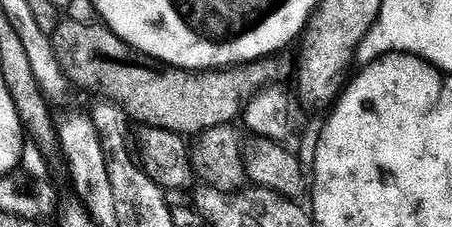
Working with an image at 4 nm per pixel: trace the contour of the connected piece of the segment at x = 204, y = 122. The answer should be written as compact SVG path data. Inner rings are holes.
M60 20L57 31L49 34L49 41L52 51L55 52L54 60L61 63L63 74L72 86L96 89L99 95L122 106L132 122L140 126L173 131L180 135L198 135L213 127L232 124L236 120L234 117L238 118L242 114L248 98L268 88L274 82L271 80L279 73L271 59L256 61L246 67L228 67L218 71L178 69L175 65L165 65L162 61L139 52L132 45L125 44L112 29L102 23L90 25L87 21Z

